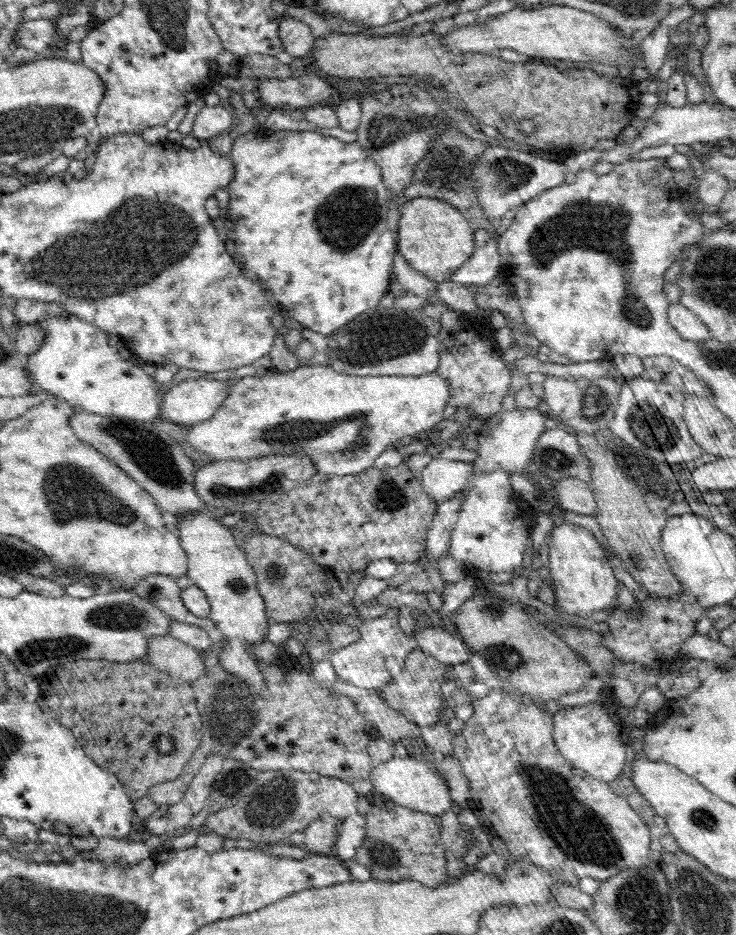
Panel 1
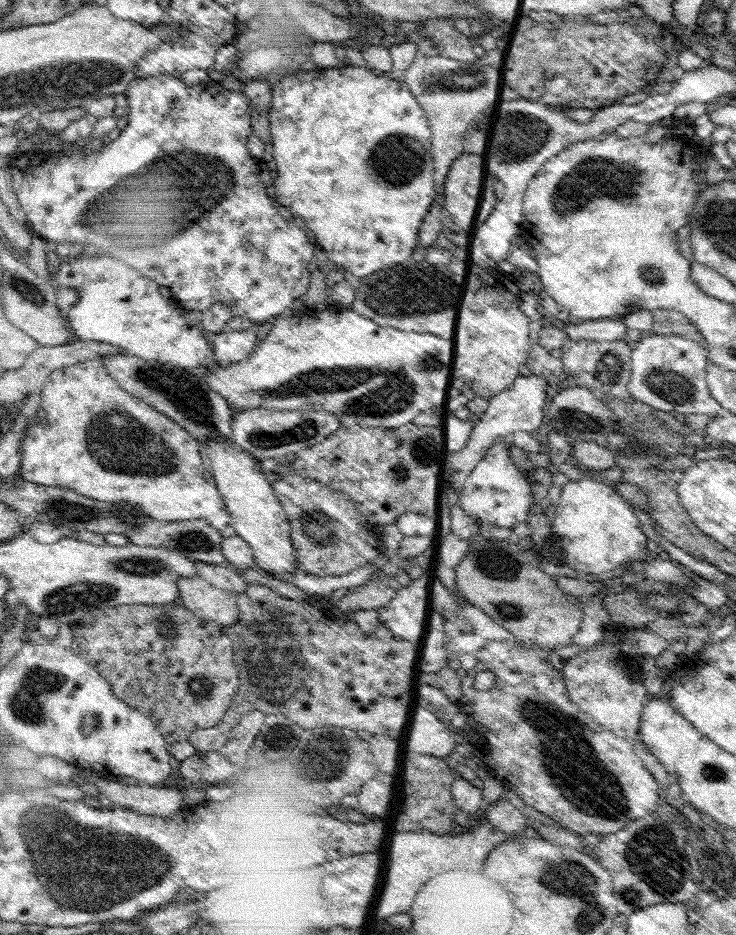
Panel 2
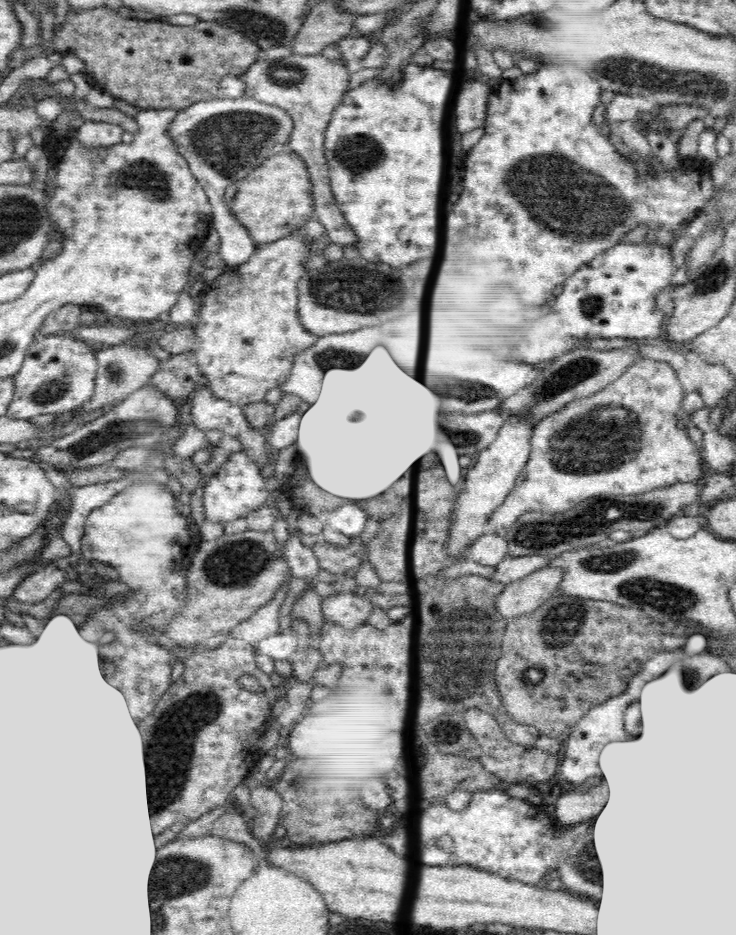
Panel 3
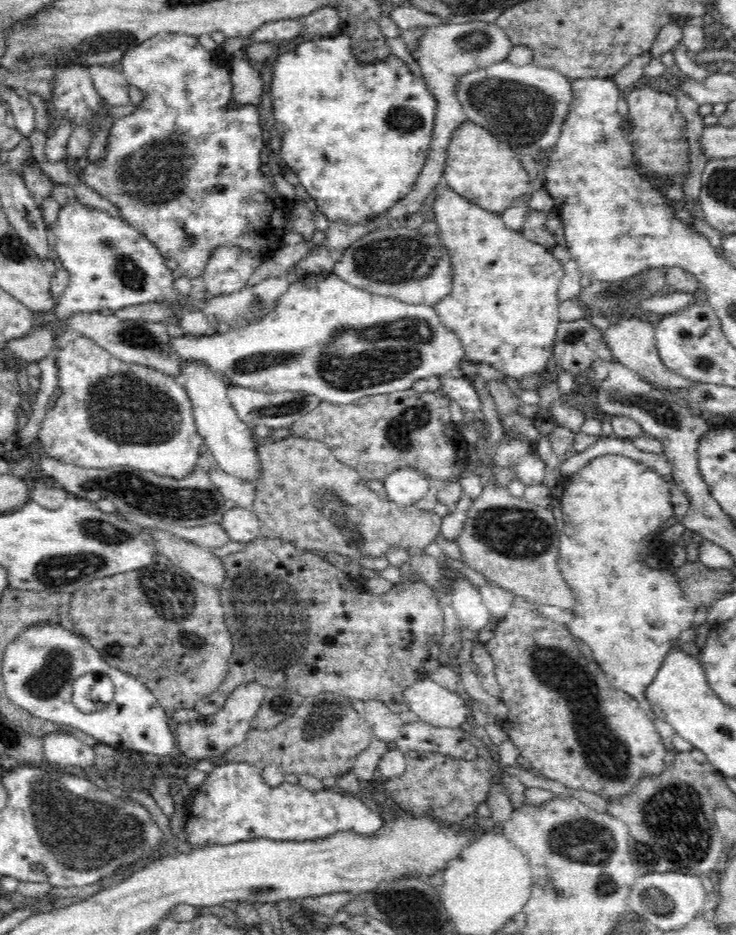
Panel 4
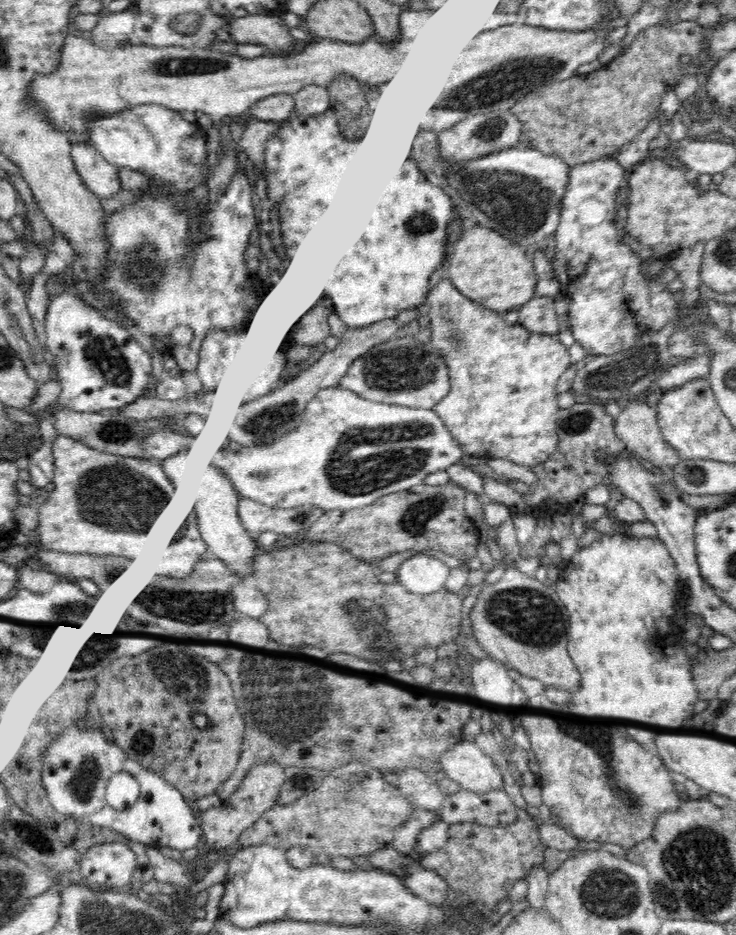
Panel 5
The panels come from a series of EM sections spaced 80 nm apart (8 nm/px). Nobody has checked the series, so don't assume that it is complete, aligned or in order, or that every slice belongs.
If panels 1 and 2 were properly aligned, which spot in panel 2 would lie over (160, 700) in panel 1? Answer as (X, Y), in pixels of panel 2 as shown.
(199, 649)

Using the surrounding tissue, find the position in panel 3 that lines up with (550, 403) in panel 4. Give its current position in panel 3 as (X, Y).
(202, 433)

